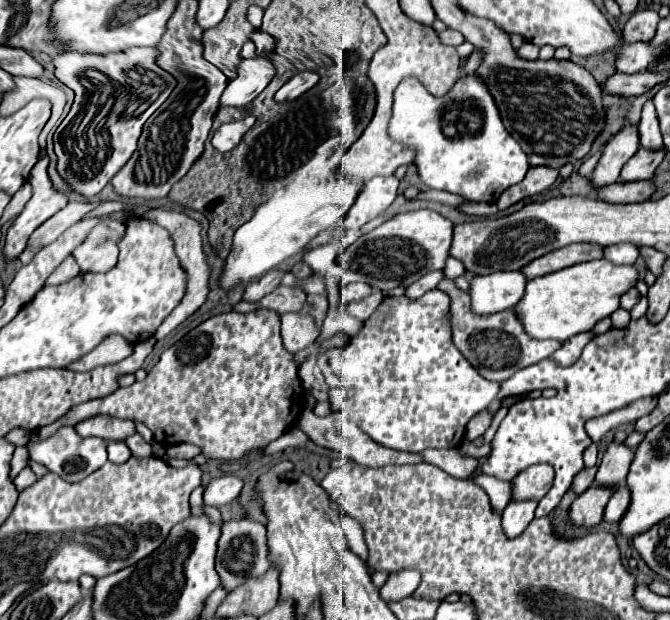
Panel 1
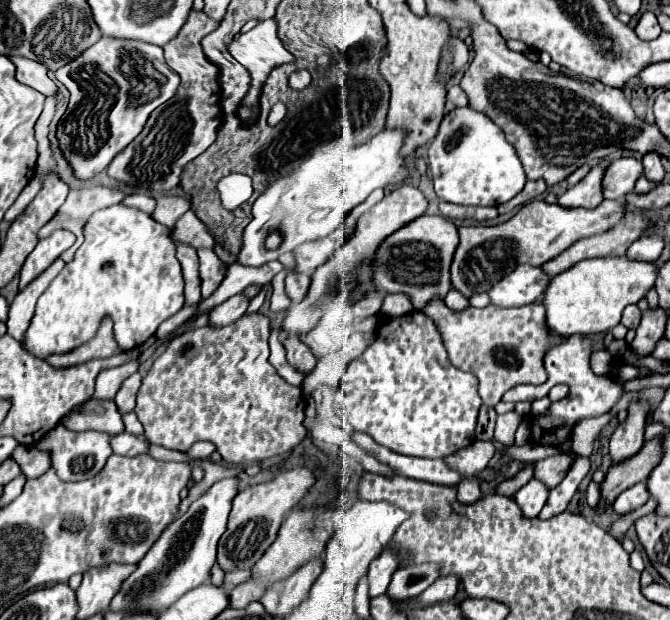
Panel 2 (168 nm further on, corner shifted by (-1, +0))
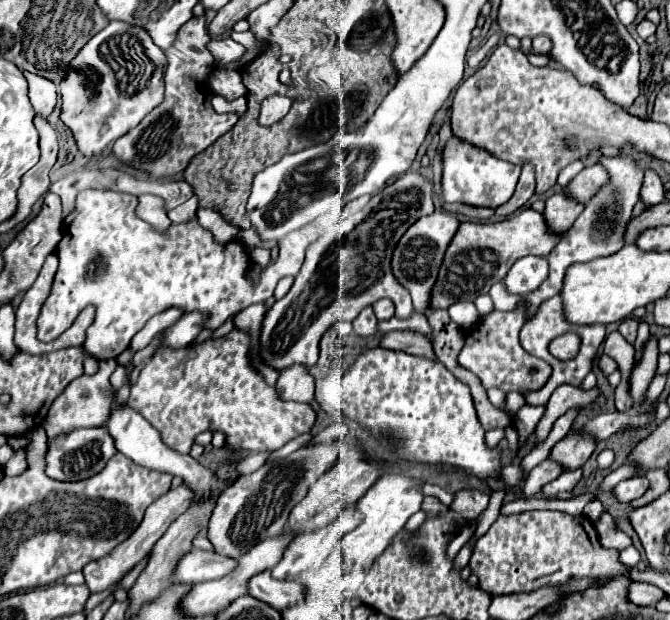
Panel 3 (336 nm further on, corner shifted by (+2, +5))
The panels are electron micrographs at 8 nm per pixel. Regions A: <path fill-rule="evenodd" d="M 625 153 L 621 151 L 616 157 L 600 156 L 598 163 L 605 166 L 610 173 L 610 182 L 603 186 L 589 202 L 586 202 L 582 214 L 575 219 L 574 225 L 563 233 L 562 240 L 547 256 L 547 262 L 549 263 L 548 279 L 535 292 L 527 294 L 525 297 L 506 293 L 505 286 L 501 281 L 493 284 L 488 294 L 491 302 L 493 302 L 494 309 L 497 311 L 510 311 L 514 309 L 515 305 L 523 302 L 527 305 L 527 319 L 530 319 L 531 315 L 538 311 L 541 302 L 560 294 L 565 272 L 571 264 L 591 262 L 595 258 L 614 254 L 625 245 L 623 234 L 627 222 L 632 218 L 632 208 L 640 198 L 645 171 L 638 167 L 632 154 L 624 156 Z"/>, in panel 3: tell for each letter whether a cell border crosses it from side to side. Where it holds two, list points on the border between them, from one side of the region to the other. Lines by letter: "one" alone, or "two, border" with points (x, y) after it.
A: one

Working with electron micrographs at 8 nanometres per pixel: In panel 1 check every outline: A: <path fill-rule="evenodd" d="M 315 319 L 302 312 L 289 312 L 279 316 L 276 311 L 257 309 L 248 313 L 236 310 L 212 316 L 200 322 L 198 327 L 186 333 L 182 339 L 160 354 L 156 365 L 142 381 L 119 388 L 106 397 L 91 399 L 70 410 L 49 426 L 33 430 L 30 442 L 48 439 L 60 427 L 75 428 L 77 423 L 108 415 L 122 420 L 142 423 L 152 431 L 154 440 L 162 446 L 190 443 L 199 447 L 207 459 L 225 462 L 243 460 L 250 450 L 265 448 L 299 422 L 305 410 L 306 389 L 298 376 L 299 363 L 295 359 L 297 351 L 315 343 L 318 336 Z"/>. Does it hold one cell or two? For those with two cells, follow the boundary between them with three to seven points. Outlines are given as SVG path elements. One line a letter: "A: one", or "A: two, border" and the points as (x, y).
A: two, border (279, 316), (280, 336), (283, 346), (295, 353)

